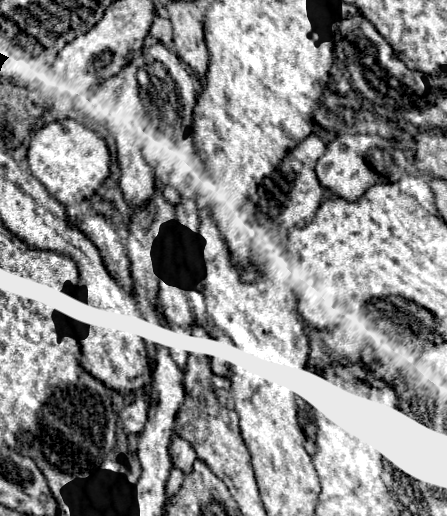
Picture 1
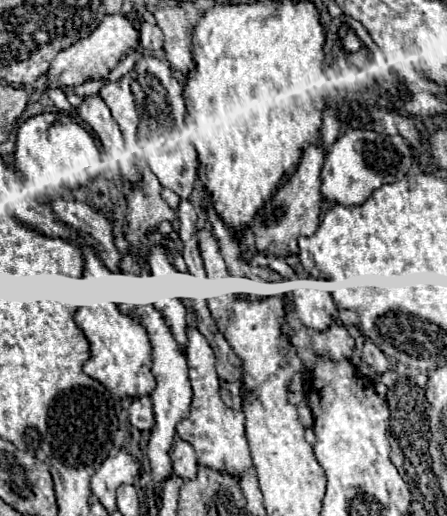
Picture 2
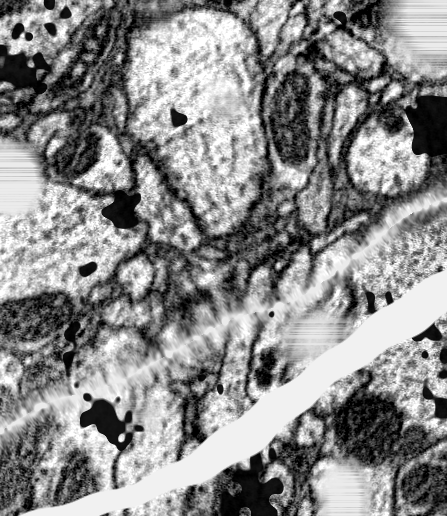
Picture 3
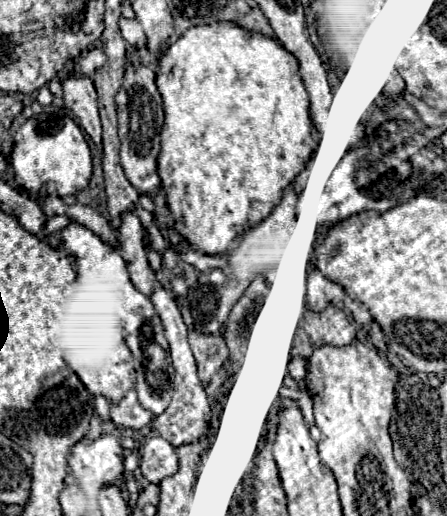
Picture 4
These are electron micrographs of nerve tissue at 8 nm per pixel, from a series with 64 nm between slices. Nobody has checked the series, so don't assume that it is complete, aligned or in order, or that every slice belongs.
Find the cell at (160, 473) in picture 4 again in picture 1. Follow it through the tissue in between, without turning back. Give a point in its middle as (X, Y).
(183, 454)

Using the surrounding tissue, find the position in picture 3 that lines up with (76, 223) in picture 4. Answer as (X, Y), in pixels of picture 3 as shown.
(360, 220)

